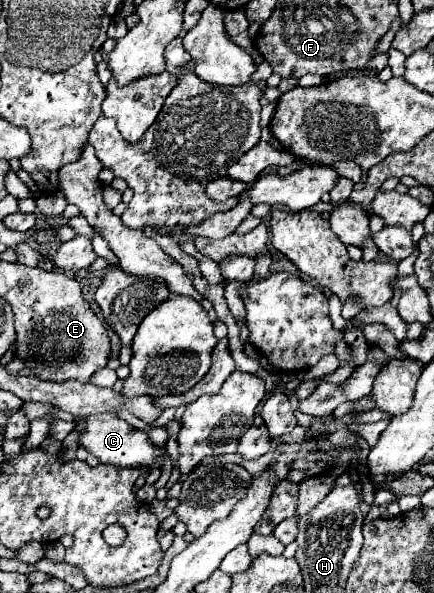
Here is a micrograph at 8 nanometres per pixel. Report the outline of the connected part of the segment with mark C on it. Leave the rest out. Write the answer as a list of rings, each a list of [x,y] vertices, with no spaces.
[[[100,413],[100,415],[84,415],[74,419],[74,431],[80,433],[78,445],[82,445],[90,455],[94,455],[100,463],[114,463],[114,465],[134,465],[144,463],[150,465],[158,455],[164,457],[164,447],[156,447],[146,431],[132,429],[126,421],[118,419],[114,413]]]

